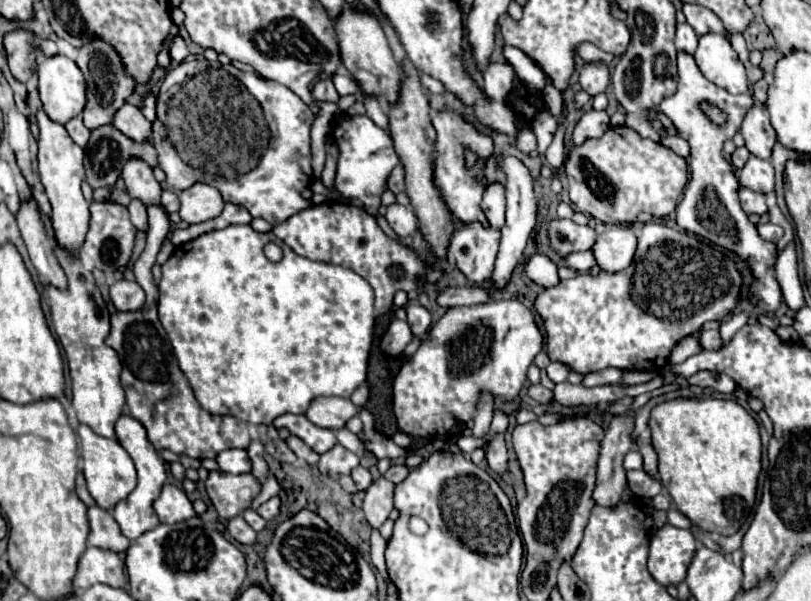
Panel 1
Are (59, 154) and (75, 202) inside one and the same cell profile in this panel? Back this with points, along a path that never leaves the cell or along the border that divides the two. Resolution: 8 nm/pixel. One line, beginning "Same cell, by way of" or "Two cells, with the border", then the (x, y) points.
Same cell, by way of (64, 179)

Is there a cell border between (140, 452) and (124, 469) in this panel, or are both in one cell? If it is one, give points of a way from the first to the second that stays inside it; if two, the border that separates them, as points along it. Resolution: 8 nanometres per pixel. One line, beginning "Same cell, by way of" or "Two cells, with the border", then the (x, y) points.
Two cells, with the border (127, 497), (137, 484), (136, 469), (131, 456), (123, 449), (123, 446), (116, 438)

